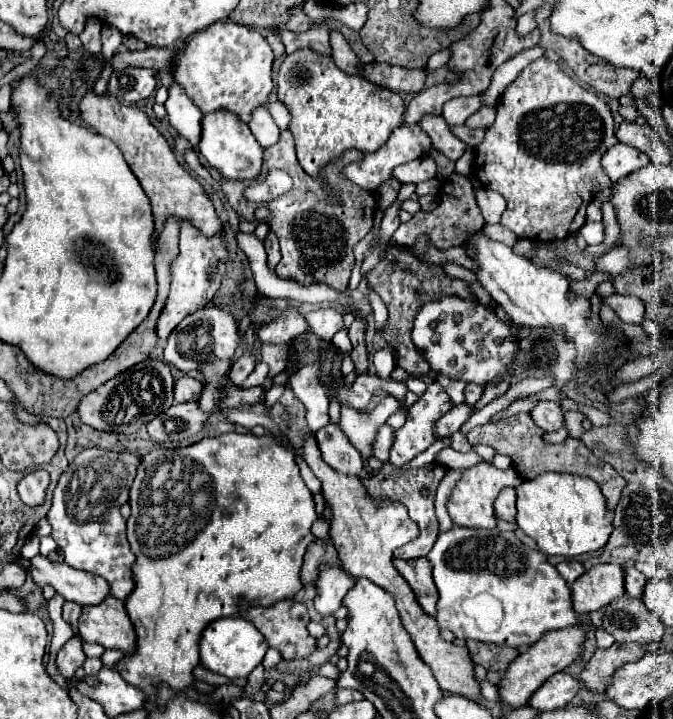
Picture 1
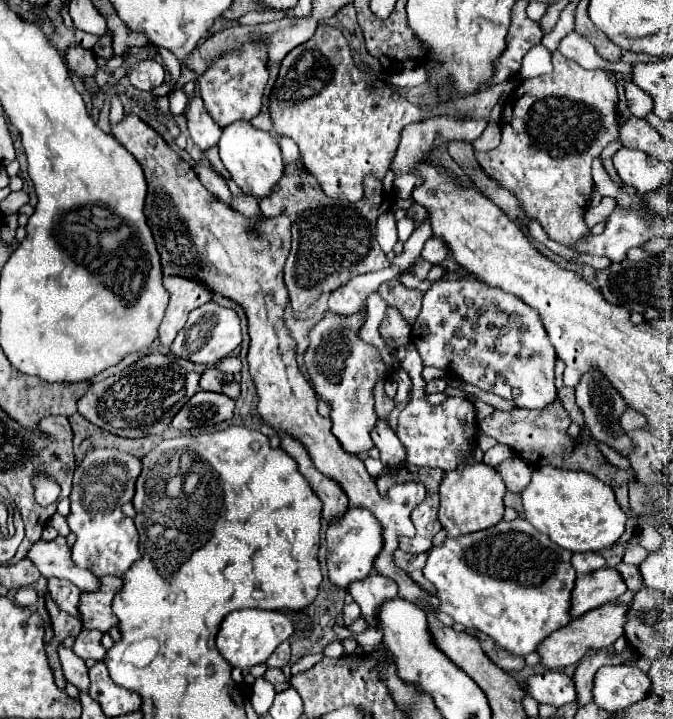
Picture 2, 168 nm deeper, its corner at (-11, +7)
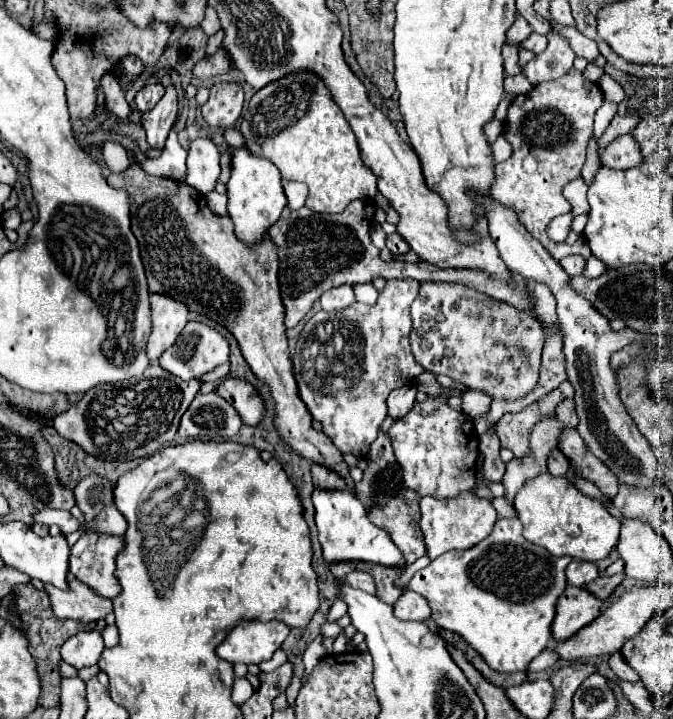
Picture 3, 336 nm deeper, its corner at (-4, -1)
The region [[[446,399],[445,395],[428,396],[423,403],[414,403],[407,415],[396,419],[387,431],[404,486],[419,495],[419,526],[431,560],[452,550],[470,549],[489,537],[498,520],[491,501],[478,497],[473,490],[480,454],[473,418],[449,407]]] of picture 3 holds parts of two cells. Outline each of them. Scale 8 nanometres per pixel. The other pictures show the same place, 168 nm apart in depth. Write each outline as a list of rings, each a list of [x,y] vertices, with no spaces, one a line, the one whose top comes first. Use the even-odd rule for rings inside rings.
[[[445,395],[428,396],[423,403],[414,403],[407,415],[396,419],[387,431],[404,486],[415,490],[419,497],[453,498],[476,486],[479,435],[473,418],[449,407],[446,399]]]
[[[473,489],[462,491],[453,498],[440,498],[433,495],[419,497],[420,523],[426,544],[426,555],[431,559],[452,550],[470,549],[492,533],[498,520],[497,511],[489,499],[482,499]]]

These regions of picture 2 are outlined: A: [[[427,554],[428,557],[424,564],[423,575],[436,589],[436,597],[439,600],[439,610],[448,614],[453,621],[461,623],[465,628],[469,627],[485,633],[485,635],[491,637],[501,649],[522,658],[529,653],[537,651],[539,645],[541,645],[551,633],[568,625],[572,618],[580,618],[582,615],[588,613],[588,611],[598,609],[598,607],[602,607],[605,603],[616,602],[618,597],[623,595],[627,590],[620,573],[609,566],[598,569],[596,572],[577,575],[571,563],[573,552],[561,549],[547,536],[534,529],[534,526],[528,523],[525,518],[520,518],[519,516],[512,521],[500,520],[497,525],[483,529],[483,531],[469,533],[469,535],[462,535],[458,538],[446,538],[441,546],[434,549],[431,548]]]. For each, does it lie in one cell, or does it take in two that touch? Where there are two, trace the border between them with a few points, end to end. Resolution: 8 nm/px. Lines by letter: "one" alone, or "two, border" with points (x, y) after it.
A: two, border (578, 575), (574, 580), (571, 590), (569, 614), (572, 617)

